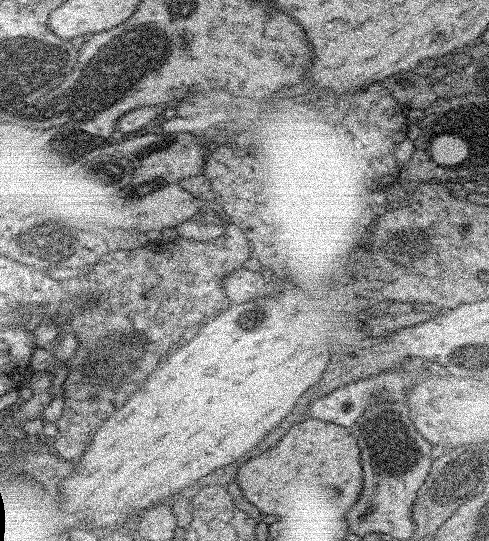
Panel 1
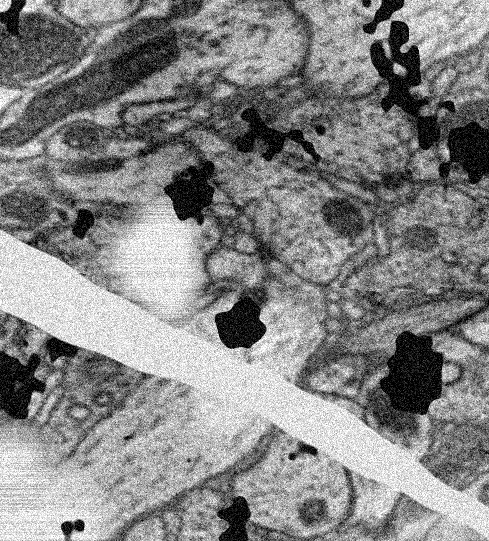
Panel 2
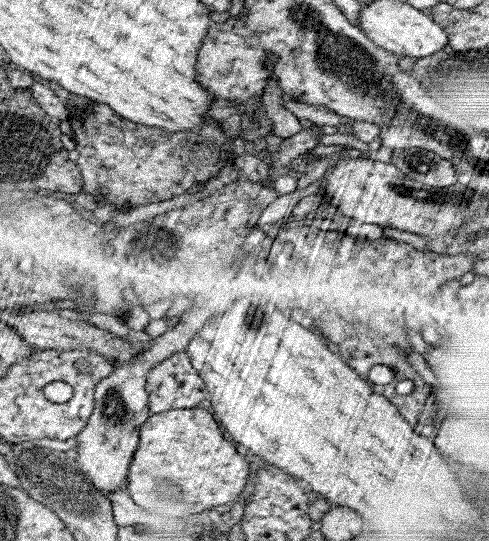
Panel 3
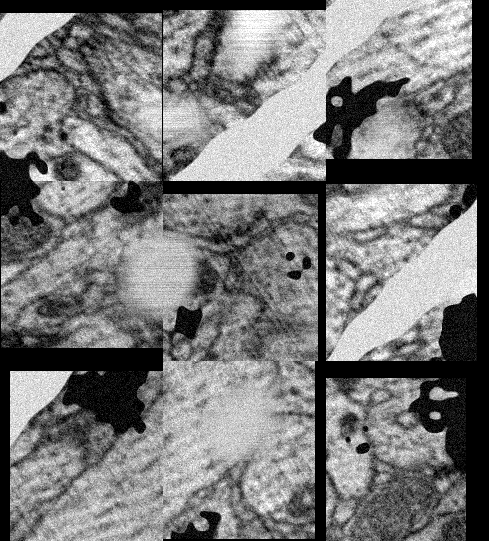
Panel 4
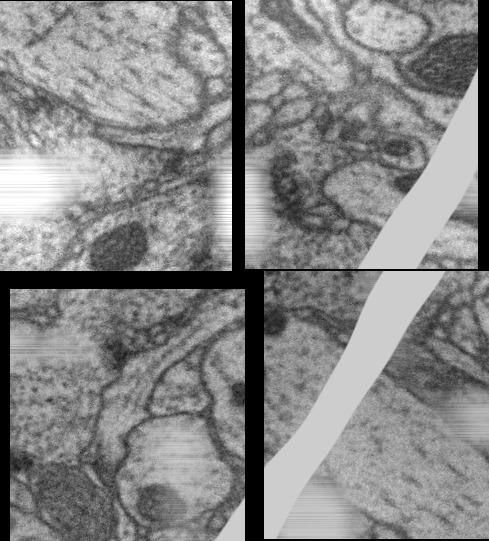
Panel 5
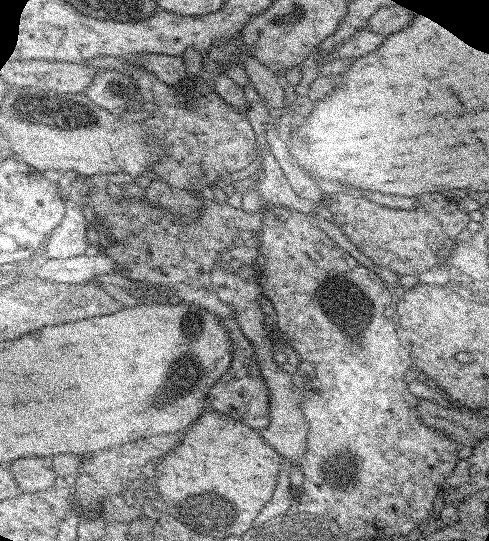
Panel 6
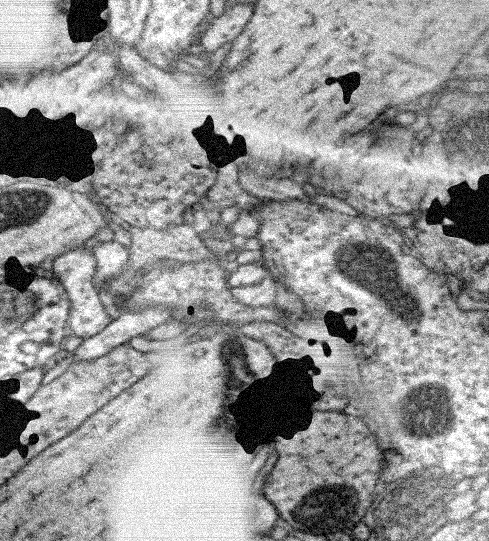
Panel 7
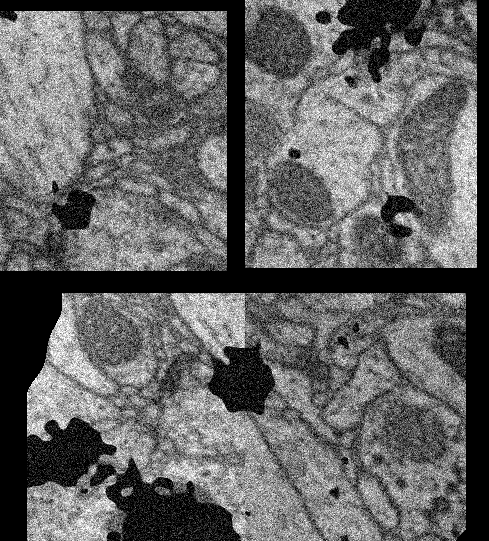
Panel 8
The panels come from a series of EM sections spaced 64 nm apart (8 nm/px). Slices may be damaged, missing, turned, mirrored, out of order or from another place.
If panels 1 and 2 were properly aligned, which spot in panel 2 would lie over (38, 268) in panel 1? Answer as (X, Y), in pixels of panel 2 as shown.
(20, 229)

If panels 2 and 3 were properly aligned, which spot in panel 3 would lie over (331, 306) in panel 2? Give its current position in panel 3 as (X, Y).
(173, 322)

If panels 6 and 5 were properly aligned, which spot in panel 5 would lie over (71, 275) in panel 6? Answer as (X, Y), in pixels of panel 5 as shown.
(441, 357)

